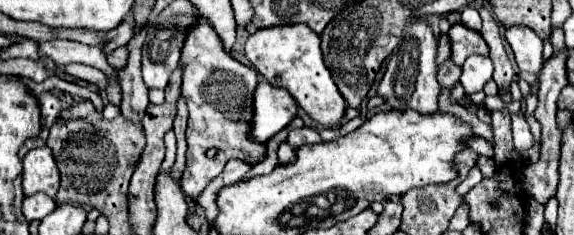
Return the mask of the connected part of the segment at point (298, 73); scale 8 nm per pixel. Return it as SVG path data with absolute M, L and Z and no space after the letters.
M282 25L256 31L246 41L246 57L254 65L254 69L272 85L288 89L298 105L314 121L328 129L342 123L342 117L346 113L346 101L322 61L320 37L312 33L308 25Z

